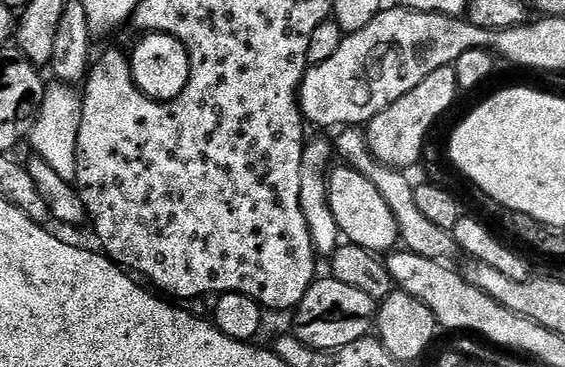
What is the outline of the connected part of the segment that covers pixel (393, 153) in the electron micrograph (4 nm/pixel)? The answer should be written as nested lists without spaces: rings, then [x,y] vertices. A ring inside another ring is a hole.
[[[454,67],[433,70],[433,74],[429,74],[429,78],[425,78],[425,82],[421,82],[421,86],[417,86],[413,90],[409,90],[409,94],[397,98],[397,102],[393,102],[393,106],[381,110],[381,114],[377,114],[366,124],[365,135],[369,150],[379,161],[388,164],[391,168],[407,170],[410,169],[410,164],[417,162],[419,164],[424,159],[427,144],[425,142],[427,135],[431,132],[431,127],[435,124],[435,119],[442,112],[450,110],[451,103],[454,102],[458,92],[459,83]]]

